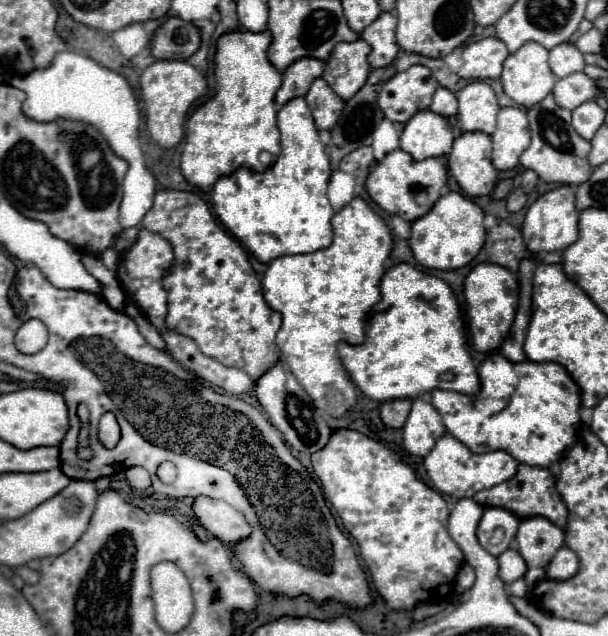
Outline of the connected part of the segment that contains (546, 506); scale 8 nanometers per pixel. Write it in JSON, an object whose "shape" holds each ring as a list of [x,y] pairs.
{"shape":[[[520,464],[518,472],[514,478],[488,488],[488,490],[480,490],[474,500],[478,500],[480,506],[488,508],[488,506],[498,506],[504,510],[510,510],[512,514],[516,514],[518,518],[528,518],[528,516],[544,516],[550,522],[554,522],[556,526],[564,528],[566,526],[566,504],[562,502],[558,490],[556,490],[556,476],[548,470],[548,468],[538,468],[538,466],[526,466]]]}

